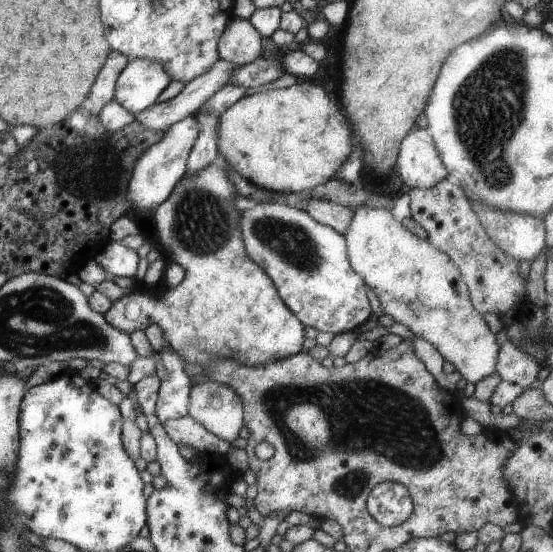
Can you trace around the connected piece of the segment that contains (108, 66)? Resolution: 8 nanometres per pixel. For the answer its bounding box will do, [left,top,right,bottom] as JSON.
[78,50,131,116]

